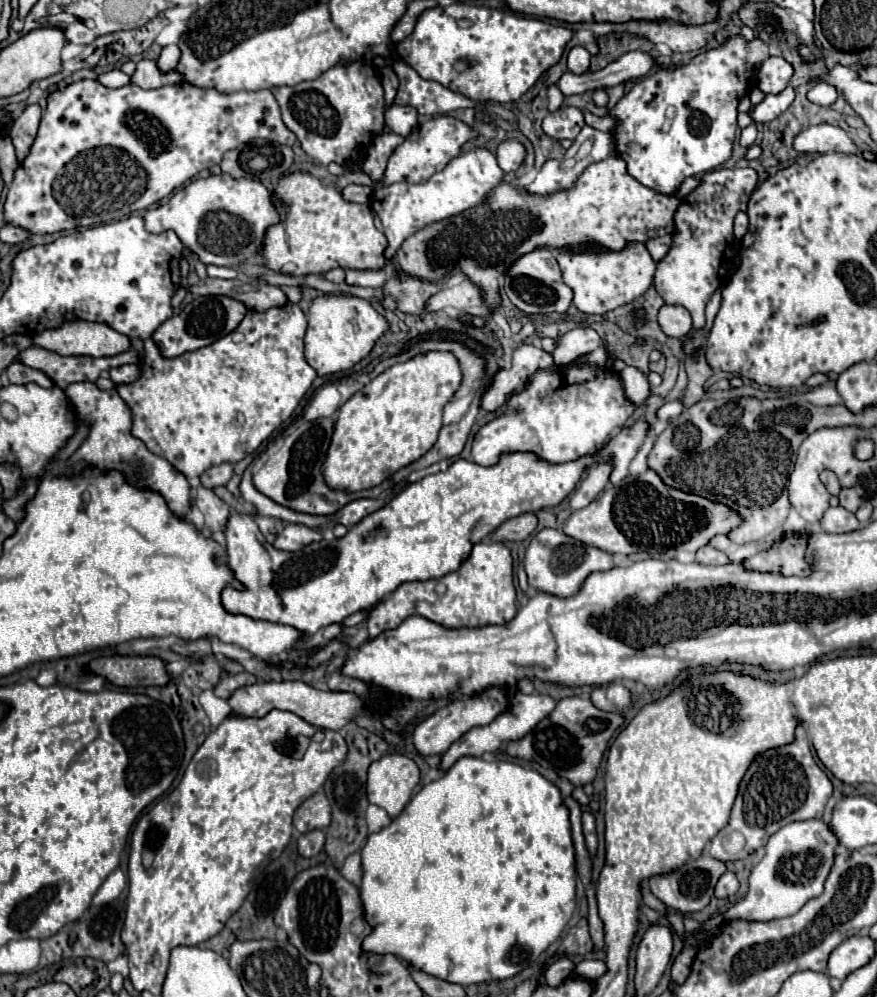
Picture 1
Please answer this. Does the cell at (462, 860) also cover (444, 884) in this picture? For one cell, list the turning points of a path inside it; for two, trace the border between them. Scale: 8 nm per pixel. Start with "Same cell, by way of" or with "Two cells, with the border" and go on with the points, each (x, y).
Same cell, by way of (445, 867)

